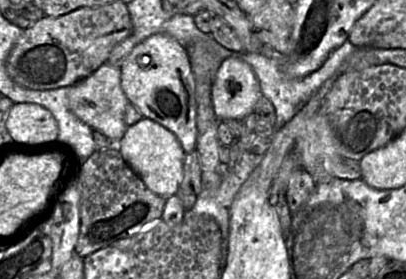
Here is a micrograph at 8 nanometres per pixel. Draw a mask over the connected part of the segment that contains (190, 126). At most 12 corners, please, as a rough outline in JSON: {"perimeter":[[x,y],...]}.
{"perimeter":[[155,33],[120,66],[143,117],[196,148],[195,79],[185,47]]}

